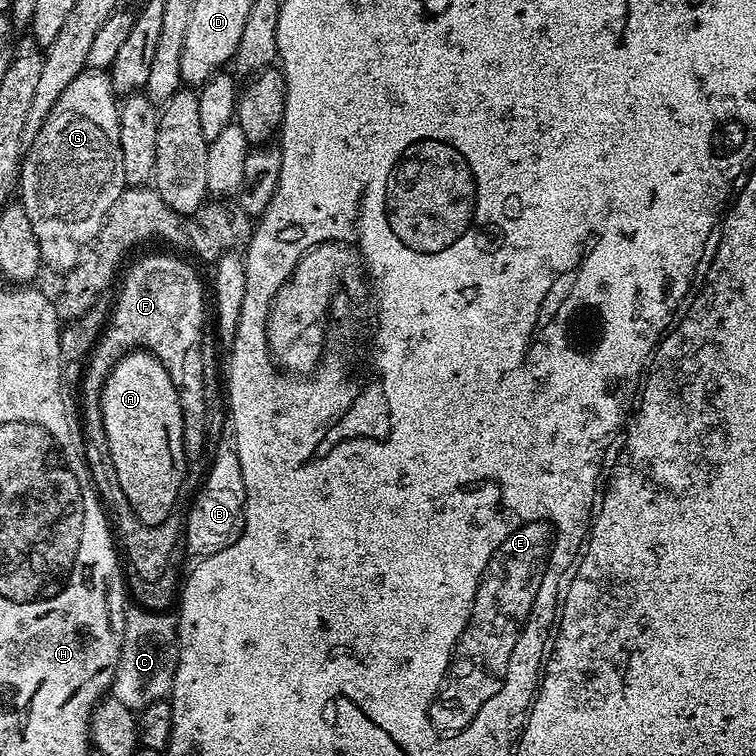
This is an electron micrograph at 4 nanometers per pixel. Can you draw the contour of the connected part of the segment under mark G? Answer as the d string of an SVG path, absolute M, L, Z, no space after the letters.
M85 70L53 100L48 113L40 121L36 137L27 145L26 155L20 161L18 200L34 227L41 263L47 269L50 267L61 272L72 269L80 260L84 244L91 243L97 236L114 203L127 187L125 171L122 170L117 93L112 91L112 81L107 71Z

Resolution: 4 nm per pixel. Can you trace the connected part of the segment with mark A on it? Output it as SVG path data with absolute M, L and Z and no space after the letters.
M125 354L105 378L101 390L102 422L105 424L106 442L110 458L114 460L118 484L133 513L143 524L158 526L177 511L176 499L184 484L184 435L182 434L183 412L179 404L178 390L170 380L166 366L151 354Z

